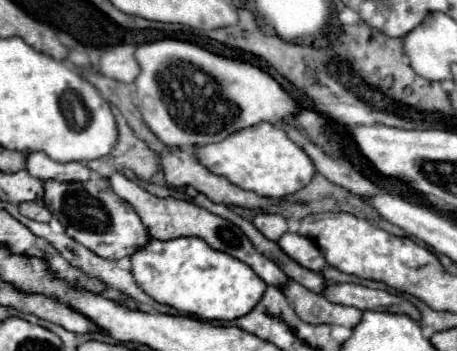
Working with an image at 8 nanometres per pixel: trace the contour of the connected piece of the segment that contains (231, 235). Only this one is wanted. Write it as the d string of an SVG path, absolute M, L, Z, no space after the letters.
M114 173L108 181L110 181L110 187L116 191L116 195L120 195L124 201L128 201L134 207L134 211L138 213L142 223L148 227L152 239L170 241L170 239L178 239L178 237L200 237L212 249L228 253L232 257L240 259L242 263L250 265L256 271L256 275L260 275L268 285L278 287L278 289L284 289L284 285L288 285L290 279L286 277L286 273L274 261L268 261L268 257L264 257L260 251L256 251L256 247L248 241L248 237L244 237L242 229L232 225L230 221L216 217L190 201L180 201L180 199L172 199L172 197L158 199L158 197L150 195L146 189L142 189L138 183L130 181L124 173Z

